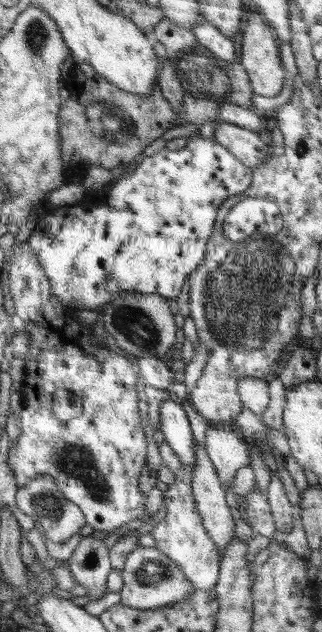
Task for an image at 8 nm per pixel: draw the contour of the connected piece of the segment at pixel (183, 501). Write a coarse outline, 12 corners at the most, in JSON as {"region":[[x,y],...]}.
{"region":[[176,479],[170,510],[149,532],[197,588],[215,588],[221,556]]}

